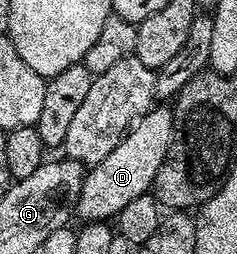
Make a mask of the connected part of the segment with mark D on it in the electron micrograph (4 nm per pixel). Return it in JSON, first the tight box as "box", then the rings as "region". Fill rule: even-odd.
{"box":[75,105,175,223],"region":[[[156,105],[146,111],[119,142],[117,149],[84,174],[75,215],[88,223],[111,221],[119,216],[125,205],[129,205],[129,201],[148,194],[155,186],[157,169],[161,169],[165,161],[165,153],[169,153],[174,132],[175,113],[170,106]]]}

